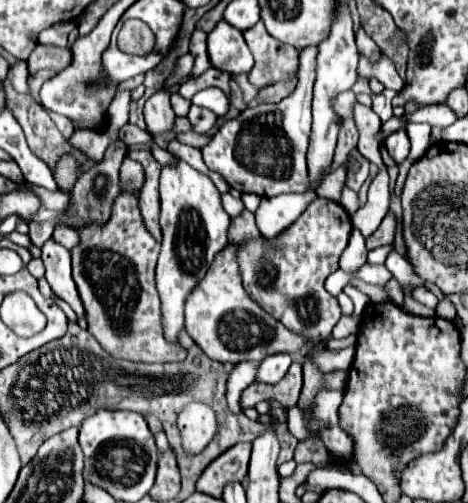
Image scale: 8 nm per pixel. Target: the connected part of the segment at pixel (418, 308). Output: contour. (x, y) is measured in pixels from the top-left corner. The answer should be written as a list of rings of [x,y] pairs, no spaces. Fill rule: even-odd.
[[[405,292],[403,309],[408,313],[422,317],[434,317],[435,311],[417,302],[412,293]]]

